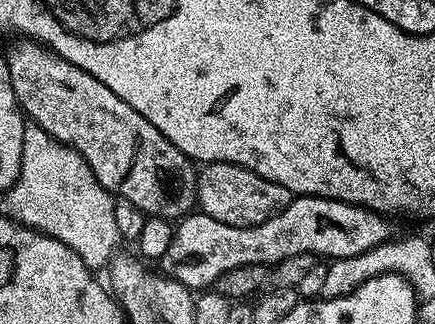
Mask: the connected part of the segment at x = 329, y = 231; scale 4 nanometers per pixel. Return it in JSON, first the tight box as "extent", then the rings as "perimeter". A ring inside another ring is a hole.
{"extent":[160,195,392,289],"perimeter":[[[299,195],[291,198],[288,209],[255,227],[233,227],[224,225],[224,221],[216,221],[216,217],[191,213],[175,226],[172,245],[168,245],[168,253],[164,253],[160,267],[169,278],[182,284],[183,288],[210,289],[215,286],[222,274],[228,273],[230,269],[236,269],[237,266],[261,263],[273,265],[288,257],[296,257],[296,253],[308,253],[315,257],[323,255],[322,259],[326,261],[354,257],[389,240],[392,235],[390,223],[391,220],[387,216],[378,215],[367,207],[357,207],[335,199],[321,199],[315,195]]]}

